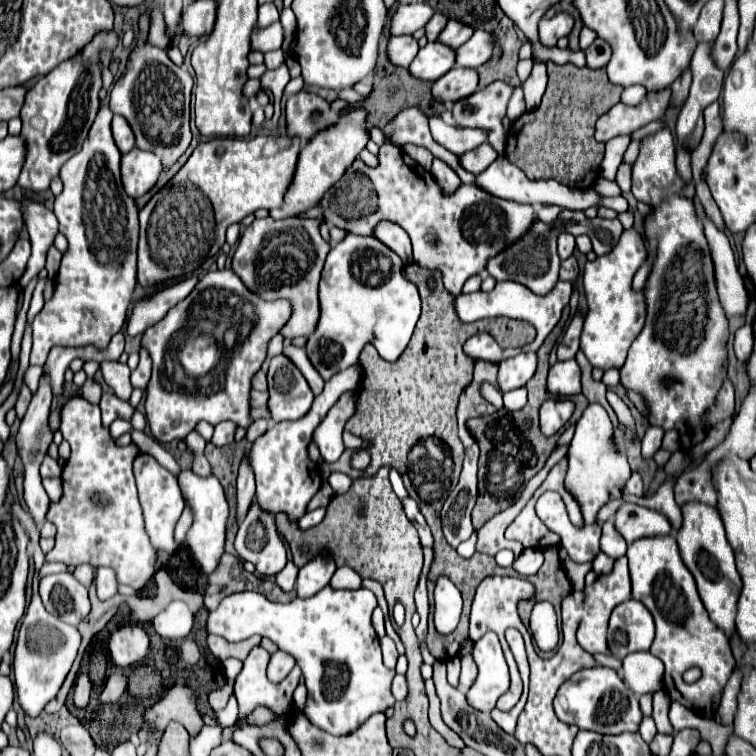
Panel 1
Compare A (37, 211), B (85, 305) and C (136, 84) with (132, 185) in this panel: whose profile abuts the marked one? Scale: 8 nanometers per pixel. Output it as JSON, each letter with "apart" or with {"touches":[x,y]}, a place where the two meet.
{"A":"apart","B":{"touches":[122,181]},"C":{"touches":[152,152]}}

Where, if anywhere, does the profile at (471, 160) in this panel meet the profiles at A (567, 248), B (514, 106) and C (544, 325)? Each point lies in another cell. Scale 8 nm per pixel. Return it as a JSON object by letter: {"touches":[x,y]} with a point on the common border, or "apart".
{"A":"apart","B":"apart","C":"apart"}

